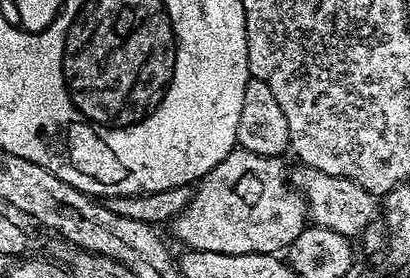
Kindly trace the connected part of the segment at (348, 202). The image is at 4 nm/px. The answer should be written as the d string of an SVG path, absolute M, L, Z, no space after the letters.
M299 164L298 169L291 168L288 180L306 199L306 216L313 224L322 229L336 231L347 239L357 238L379 216L380 201L375 194L360 187L352 179L328 175L316 171L308 165Z

